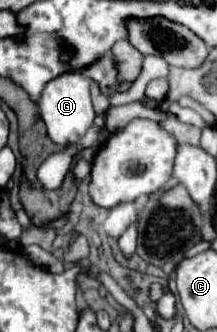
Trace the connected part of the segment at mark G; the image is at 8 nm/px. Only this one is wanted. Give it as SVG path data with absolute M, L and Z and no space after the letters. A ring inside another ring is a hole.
M78 72L62 74L50 80L42 92L38 106L40 106L40 116L48 128L48 136L60 146L78 142L78 138L92 126L94 116L96 116L90 102L90 80Z

